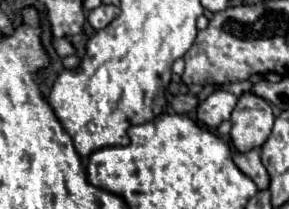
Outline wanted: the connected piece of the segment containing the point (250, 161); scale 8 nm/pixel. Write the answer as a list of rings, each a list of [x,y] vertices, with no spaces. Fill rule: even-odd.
[[[230,142],[230,148],[232,148],[232,160],[234,164],[248,176],[254,180],[254,184],[258,186],[258,190],[266,190],[268,184],[270,184],[270,176],[266,172],[266,168],[262,166],[260,162],[260,148],[252,148],[248,152],[236,152],[236,148],[232,146]]]

